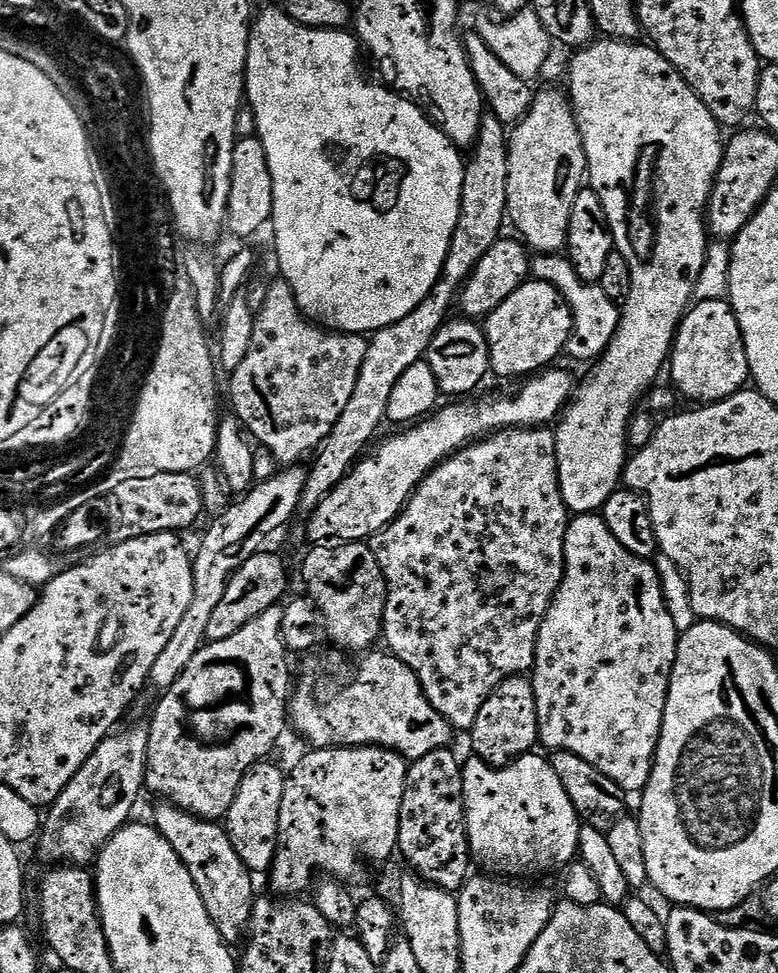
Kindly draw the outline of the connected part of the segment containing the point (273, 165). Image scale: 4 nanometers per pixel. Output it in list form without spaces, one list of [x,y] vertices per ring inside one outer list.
[[[269,6],[269,8],[262,9],[261,12],[259,9],[258,15],[250,25],[248,34],[248,57],[246,58],[246,70],[244,71],[244,90],[247,107],[248,104],[252,107],[252,116],[256,119],[255,135],[260,137],[262,146],[266,150],[266,162],[270,166],[270,178],[274,186],[274,206],[272,207],[270,229],[272,228],[273,234],[276,235],[276,260],[280,263],[279,275],[290,286],[290,290],[294,290],[294,298],[298,302],[301,312],[309,320],[333,332],[375,334],[378,330],[382,330],[394,322],[402,322],[402,318],[406,318],[406,314],[410,314],[410,310],[414,310],[418,306],[418,302],[422,302],[422,298],[426,298],[426,294],[430,294],[430,290],[434,290],[434,282],[438,282],[438,278],[442,274],[442,266],[446,262],[446,254],[450,250],[450,238],[454,238],[454,226],[458,226],[458,214],[462,206],[462,178],[464,177],[466,160],[462,155],[461,149],[453,144],[452,139],[440,127],[432,123],[424,109],[415,100],[409,100],[407,95],[401,94],[399,91],[396,91],[397,93],[391,92],[390,89],[383,88],[382,85],[375,84],[374,81],[367,80],[364,77],[364,72],[360,69],[360,52],[362,53],[362,45],[351,31],[339,28],[306,28],[296,20],[291,20],[281,8]]]

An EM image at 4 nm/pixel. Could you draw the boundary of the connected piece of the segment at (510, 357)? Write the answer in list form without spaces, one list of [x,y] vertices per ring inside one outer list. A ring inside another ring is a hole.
[[[529,278],[525,284],[518,286],[502,306],[498,306],[483,321],[484,337],[488,340],[488,362],[493,373],[500,376],[520,376],[528,378],[541,370],[547,369],[559,352],[563,353],[572,337],[572,308],[564,296],[553,284],[546,280]]]

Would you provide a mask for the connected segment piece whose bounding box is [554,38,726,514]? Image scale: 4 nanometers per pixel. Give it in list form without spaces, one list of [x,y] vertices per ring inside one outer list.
[[[607,38],[597,39],[588,45],[587,48],[581,48],[575,53],[572,65],[568,68],[568,88],[570,93],[570,103],[572,112],[576,116],[576,125],[580,131],[580,137],[584,143],[584,157],[588,163],[586,169],[587,183],[602,198],[602,210],[606,210],[608,219],[608,228],[612,232],[612,243],[615,251],[630,262],[630,298],[619,309],[620,321],[617,324],[617,332],[614,334],[609,345],[606,346],[604,353],[600,355],[599,360],[591,365],[592,373],[584,381],[575,385],[572,399],[564,408],[558,417],[558,423],[555,425],[556,433],[556,461],[558,462],[558,482],[562,490],[564,505],[568,507],[569,513],[572,514],[596,514],[604,507],[604,503],[621,487],[624,479],[624,465],[630,459],[630,449],[628,447],[628,423],[632,421],[636,403],[645,399],[646,393],[657,383],[660,371],[665,371],[672,355],[672,344],[676,341],[676,331],[680,329],[680,322],[684,318],[685,312],[688,311],[693,303],[696,294],[696,283],[702,274],[702,266],[706,262],[706,254],[710,243],[710,233],[706,227],[706,209],[708,199],[712,193],[712,184],[716,181],[716,175],[720,169],[720,163],[724,161],[725,141],[720,141],[721,125],[716,123],[715,118],[706,110],[704,103],[694,94],[694,90],[666,62],[666,58],[655,47],[647,43],[629,42],[627,40],[610,40]]]

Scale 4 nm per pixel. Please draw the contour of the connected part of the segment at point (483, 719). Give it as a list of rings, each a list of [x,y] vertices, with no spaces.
[[[527,675],[509,676],[494,690],[490,698],[478,710],[478,718],[470,730],[472,736],[471,751],[479,760],[485,760],[493,766],[512,763],[519,756],[529,755],[532,747],[537,747],[540,739],[538,710],[534,698],[534,686]]]

